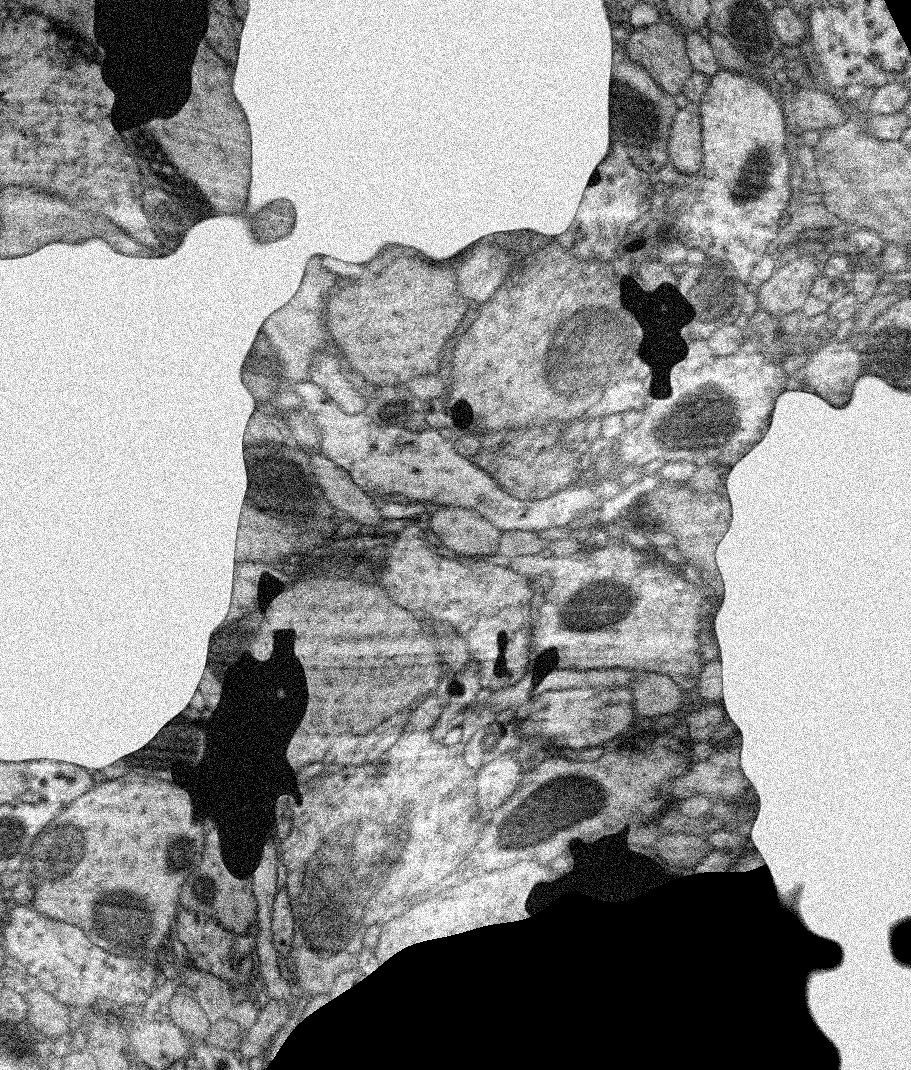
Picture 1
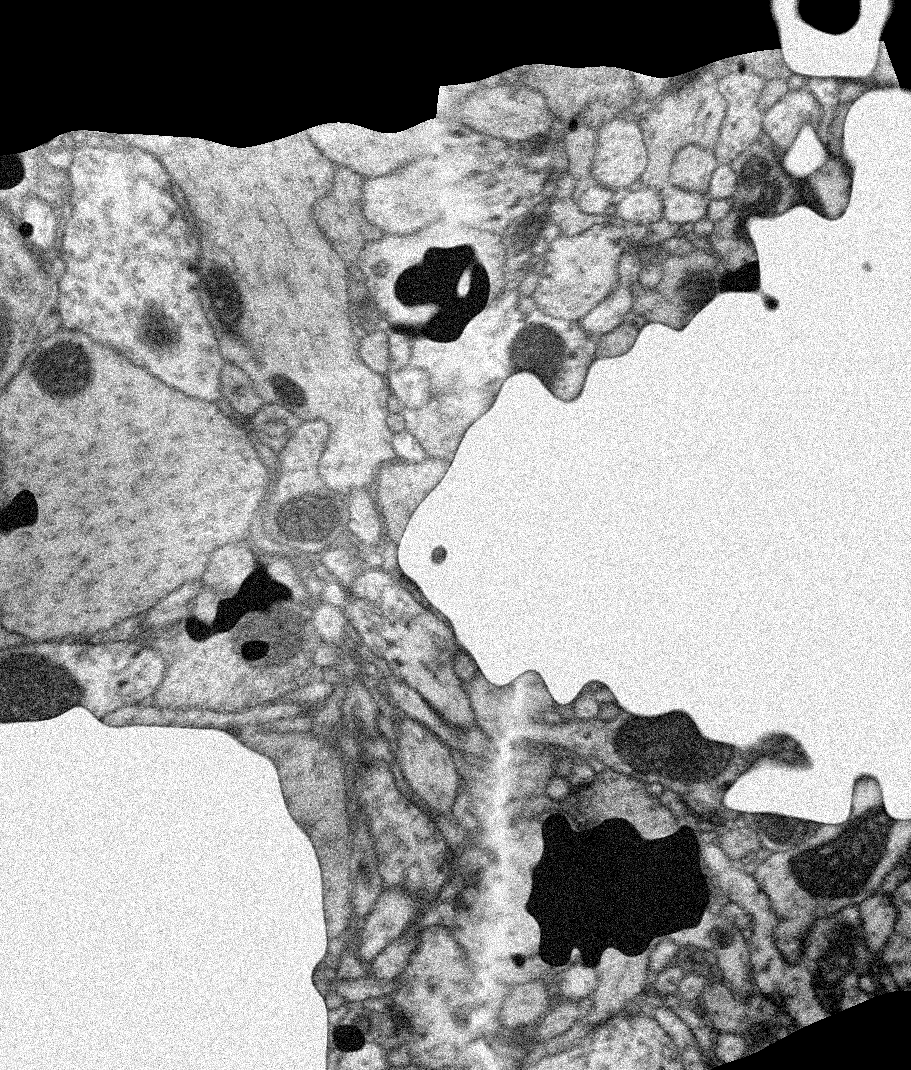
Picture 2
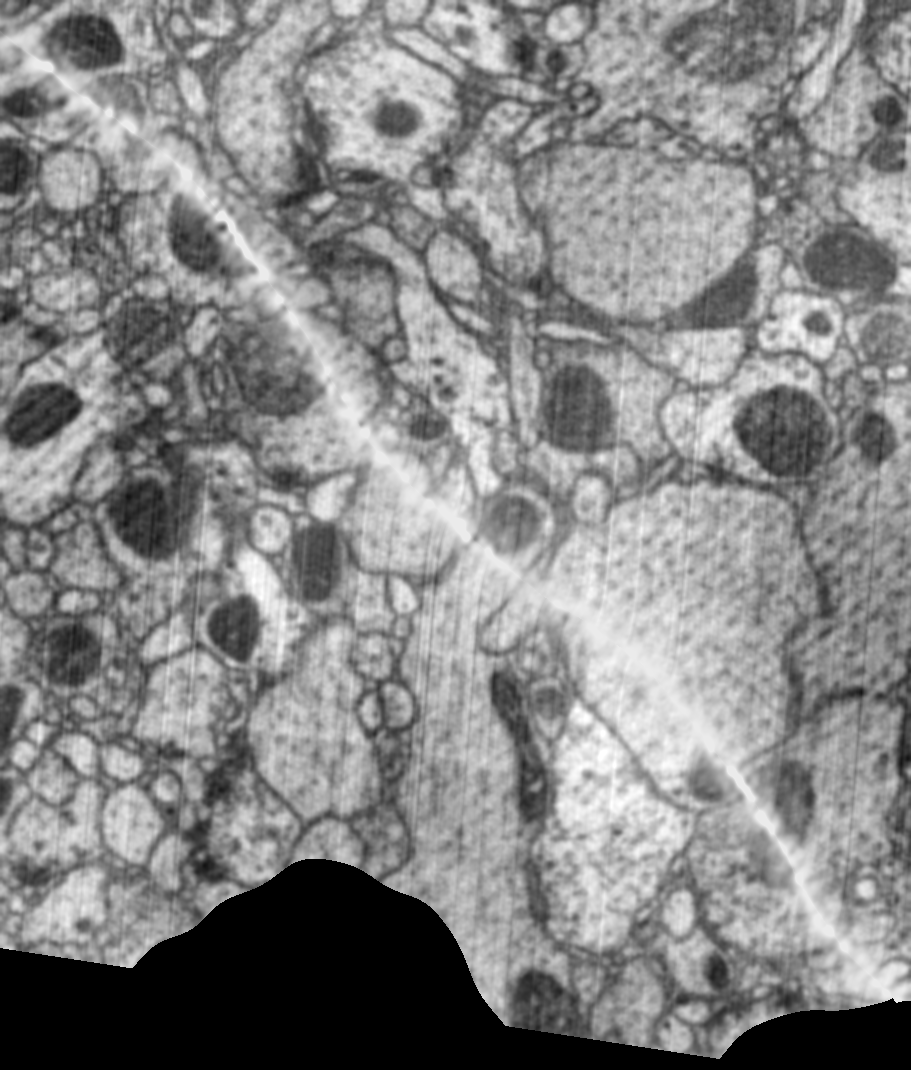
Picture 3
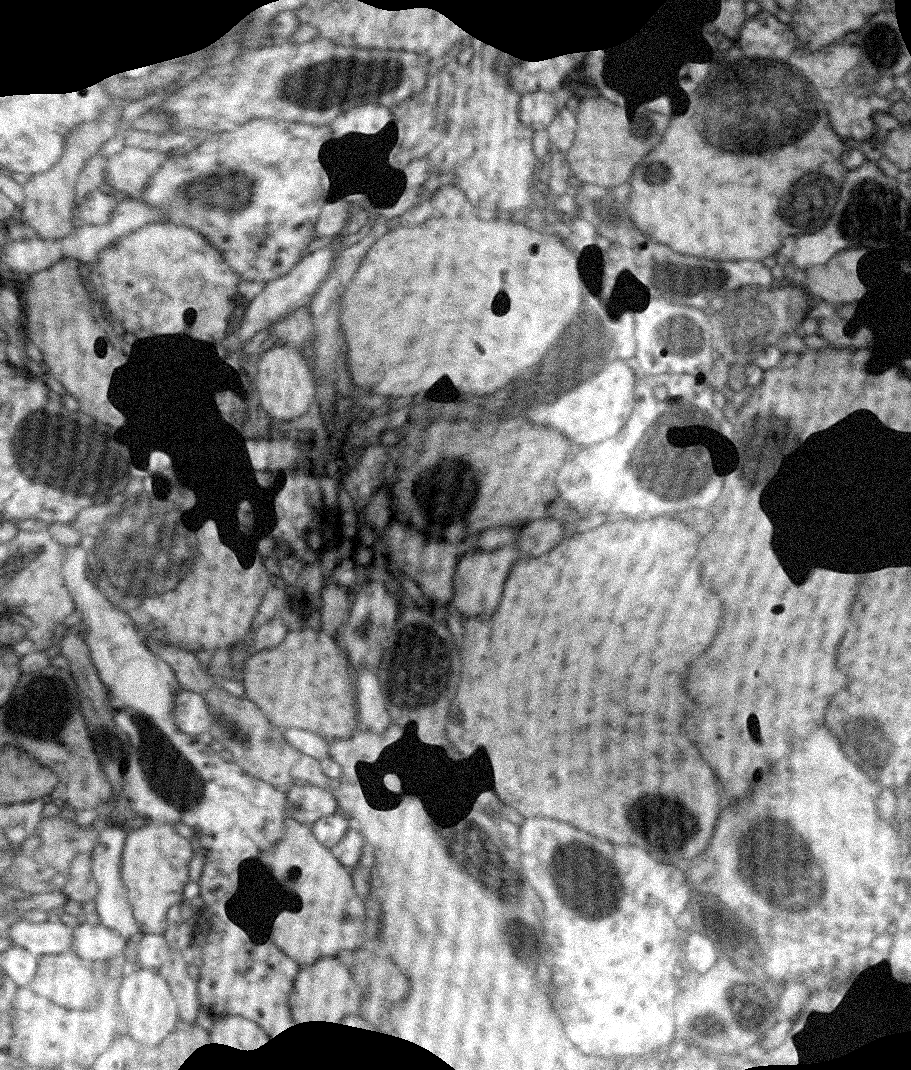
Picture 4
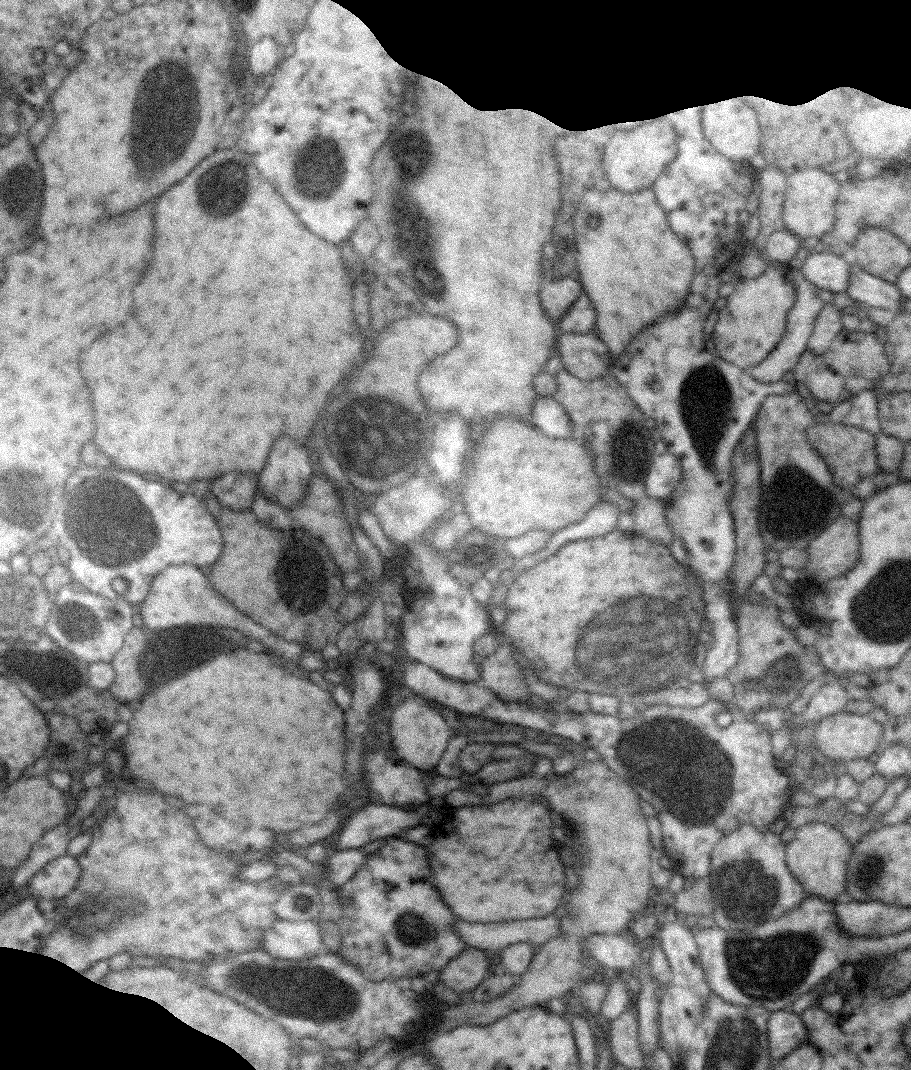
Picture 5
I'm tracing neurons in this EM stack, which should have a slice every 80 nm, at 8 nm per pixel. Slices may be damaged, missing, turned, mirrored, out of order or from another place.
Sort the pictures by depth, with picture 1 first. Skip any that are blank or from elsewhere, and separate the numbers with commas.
1, 3, 2, 5, 4

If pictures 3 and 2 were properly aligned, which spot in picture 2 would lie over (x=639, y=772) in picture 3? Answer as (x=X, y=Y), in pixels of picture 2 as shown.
(x=133, y=351)

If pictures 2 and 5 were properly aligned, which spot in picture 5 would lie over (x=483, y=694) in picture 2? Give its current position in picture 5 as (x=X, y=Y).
(x=499, y=663)

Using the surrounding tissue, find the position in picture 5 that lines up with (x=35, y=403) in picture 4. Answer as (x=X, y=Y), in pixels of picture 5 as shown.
(x=685, y=834)

